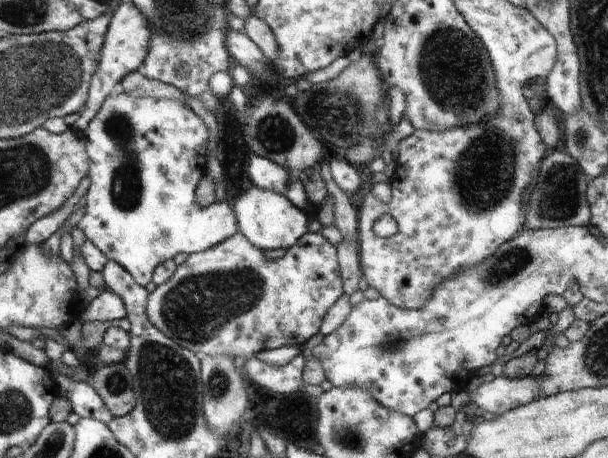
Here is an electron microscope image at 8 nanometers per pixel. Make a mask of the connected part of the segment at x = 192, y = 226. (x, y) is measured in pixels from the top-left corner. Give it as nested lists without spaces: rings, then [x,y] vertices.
[[[124,91],[113,92],[107,98],[107,101],[103,102],[103,106],[97,110],[93,120],[87,124],[87,128],[81,134],[86,138],[86,150],[90,158],[91,183],[82,201],[85,205],[85,215],[79,224],[77,224],[77,227],[83,232],[87,241],[93,242],[108,260],[115,260],[124,270],[127,270],[127,273],[139,286],[151,286],[151,282],[154,282],[155,270],[163,262],[170,262],[173,258],[179,258],[179,253],[191,255],[203,252],[221,245],[225,241],[229,241],[231,237],[239,233],[237,216],[234,214],[234,210],[230,210],[228,204],[224,201],[215,202],[207,207],[201,207],[197,203],[197,184],[201,182],[201,178],[205,174],[205,164],[207,164],[209,130],[203,124],[203,120],[191,108],[185,106],[183,102],[149,97],[139,98]]]

